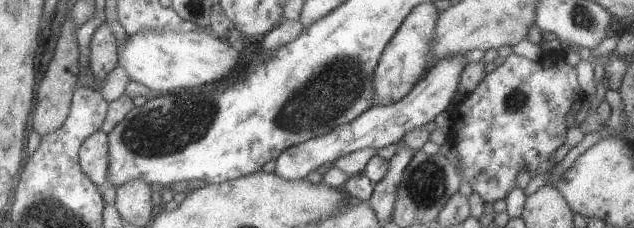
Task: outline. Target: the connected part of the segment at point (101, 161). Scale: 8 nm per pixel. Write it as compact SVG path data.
M101 131L90 134L79 149L78 164L82 173L96 187L102 185L108 176L108 138Z

